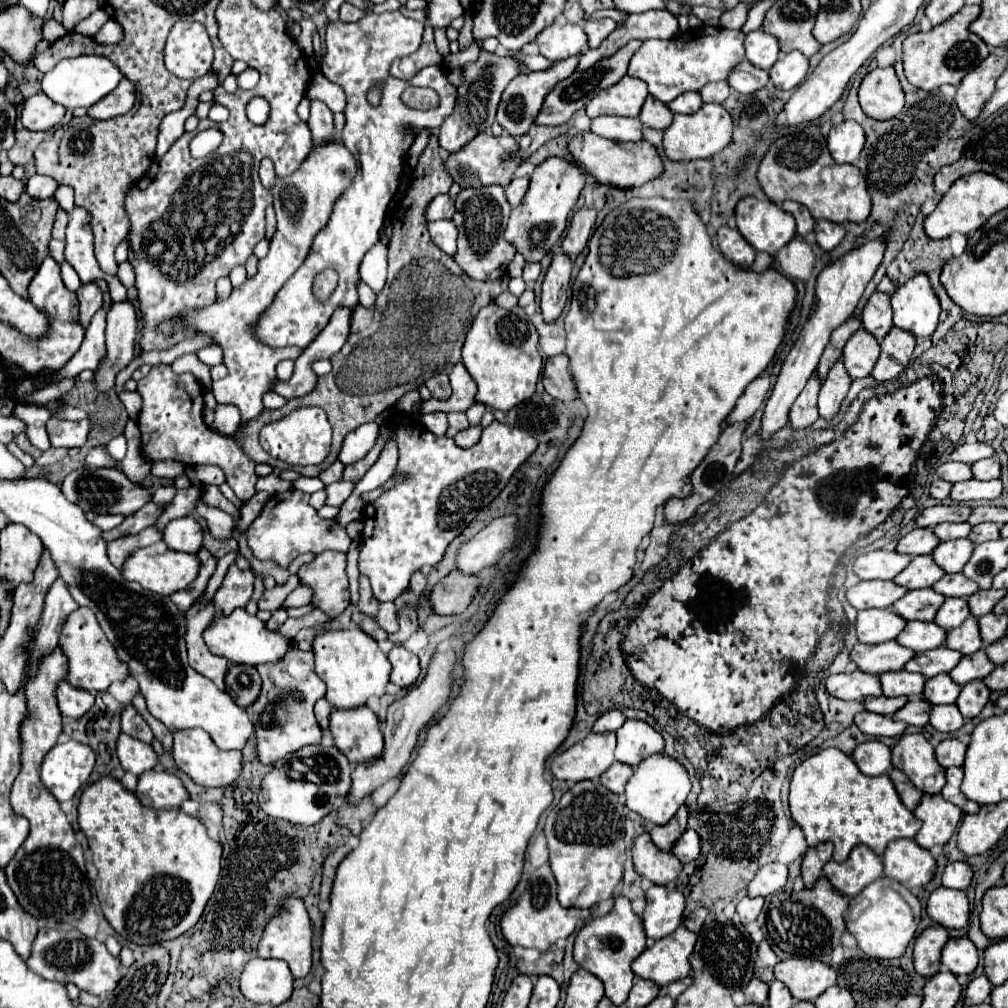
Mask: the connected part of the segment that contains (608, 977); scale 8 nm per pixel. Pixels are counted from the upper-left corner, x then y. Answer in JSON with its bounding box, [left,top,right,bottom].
[573,896,645,1004]

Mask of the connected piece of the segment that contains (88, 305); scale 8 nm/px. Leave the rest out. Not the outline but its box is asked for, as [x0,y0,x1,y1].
[77,282,103,326]

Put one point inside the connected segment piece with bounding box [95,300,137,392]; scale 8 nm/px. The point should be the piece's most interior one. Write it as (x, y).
(121, 332)

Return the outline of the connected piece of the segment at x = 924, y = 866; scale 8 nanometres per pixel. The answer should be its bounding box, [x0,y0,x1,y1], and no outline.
[883,840,935,888]

